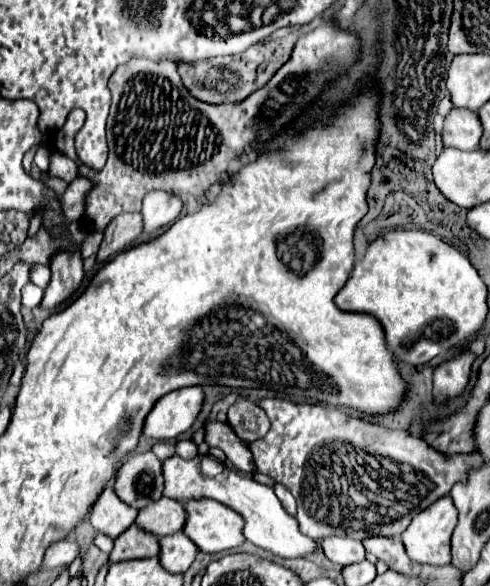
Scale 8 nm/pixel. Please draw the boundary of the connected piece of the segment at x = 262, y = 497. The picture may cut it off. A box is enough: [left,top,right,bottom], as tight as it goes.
[164,454,316,558]

